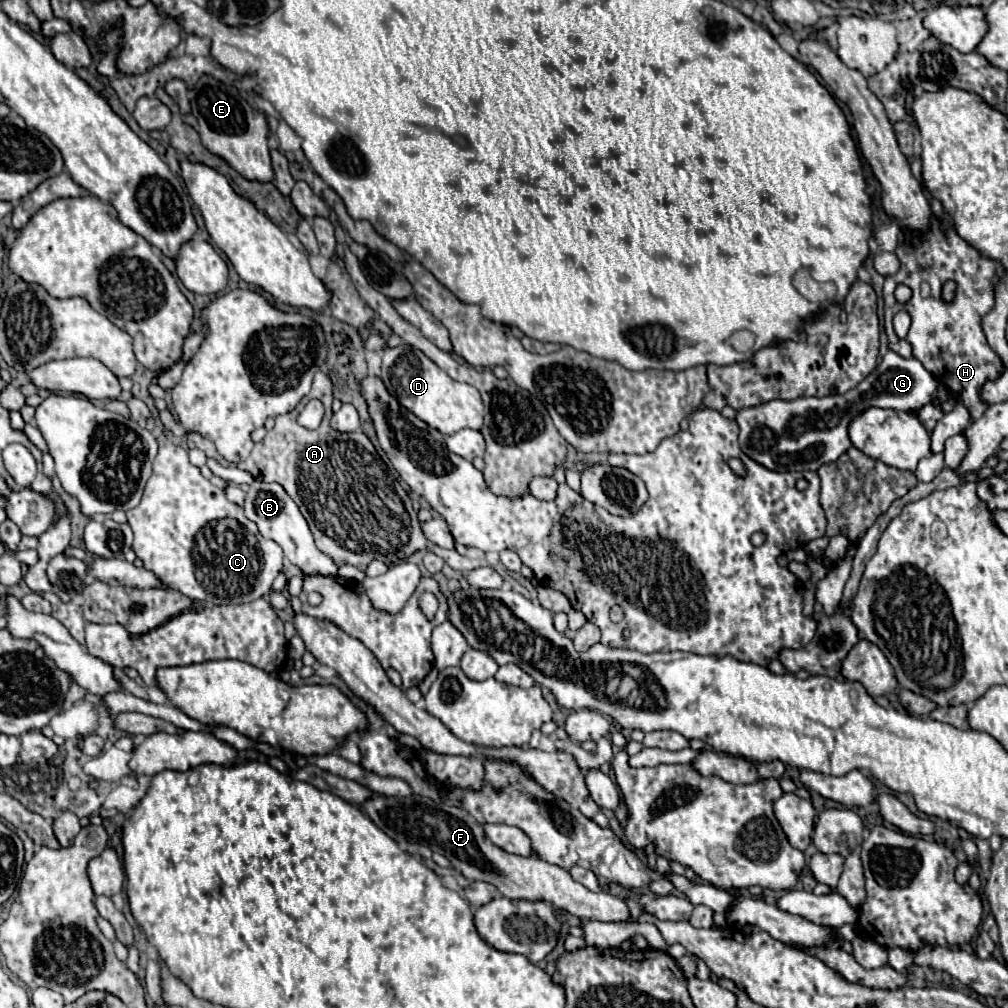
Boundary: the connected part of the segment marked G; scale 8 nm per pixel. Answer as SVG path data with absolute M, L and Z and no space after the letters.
M889 349L875 371L845 395L827 395L821 399L801 397L795 401L775 399L757 407L739 409L739 447L747 457L771 471L817 471L821 465L835 461L851 447L847 427L853 415L859 415L871 405L899 411L919 411L929 403L935 389L937 379L933 379L933 375L929 375L917 359L903 359Z

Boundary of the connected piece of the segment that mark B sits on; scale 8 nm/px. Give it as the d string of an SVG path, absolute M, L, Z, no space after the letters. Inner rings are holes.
M255 479L249 485L243 509L245 509L245 517L251 519L259 527L259 533L263 537L273 539L275 543L279 543L285 557L293 565L297 565L303 573L309 573L309 575L337 575L337 565L325 553L321 553L317 549L305 517L301 515L295 501L285 493L285 489L279 483L265 483L265 481Z

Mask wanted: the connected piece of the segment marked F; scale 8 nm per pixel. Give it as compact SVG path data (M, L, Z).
M373 793L363 803L365 813L371 817L371 821L385 831L391 839L397 843L409 841L409 843L425 843L433 853L445 855L453 869L457 869L463 877L469 881L487 881L493 883L501 895L509 899L529 899L537 901L543 899L557 909L563 909L571 915L577 915L581 919L597 919L597 921L631 921L629 909L625 901L611 893L593 893L581 883L573 881L571 873L559 865L551 865L537 855L531 857L519 857L503 851L501 847L493 845L483 825L475 821L471 813L459 807L451 807L445 803L437 803L429 797L411 795L411 797L387 797L381 793Z

